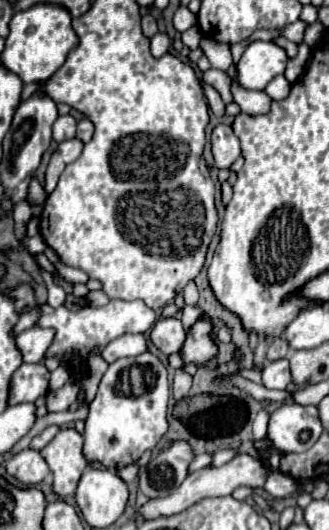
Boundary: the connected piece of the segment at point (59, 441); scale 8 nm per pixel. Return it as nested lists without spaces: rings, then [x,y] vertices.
[[[61,428],[55,438],[41,450],[53,472],[53,490],[59,496],[75,492],[77,482],[87,468],[87,460],[81,454],[83,436],[75,428]]]

